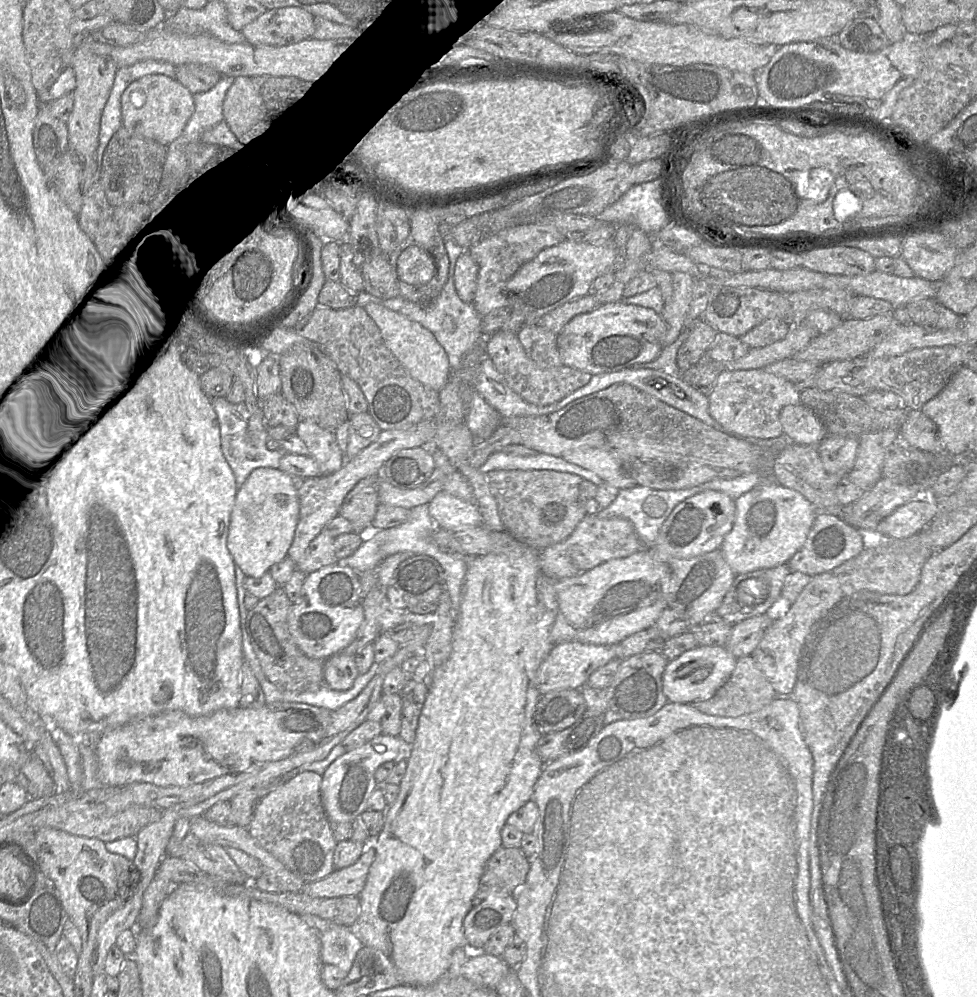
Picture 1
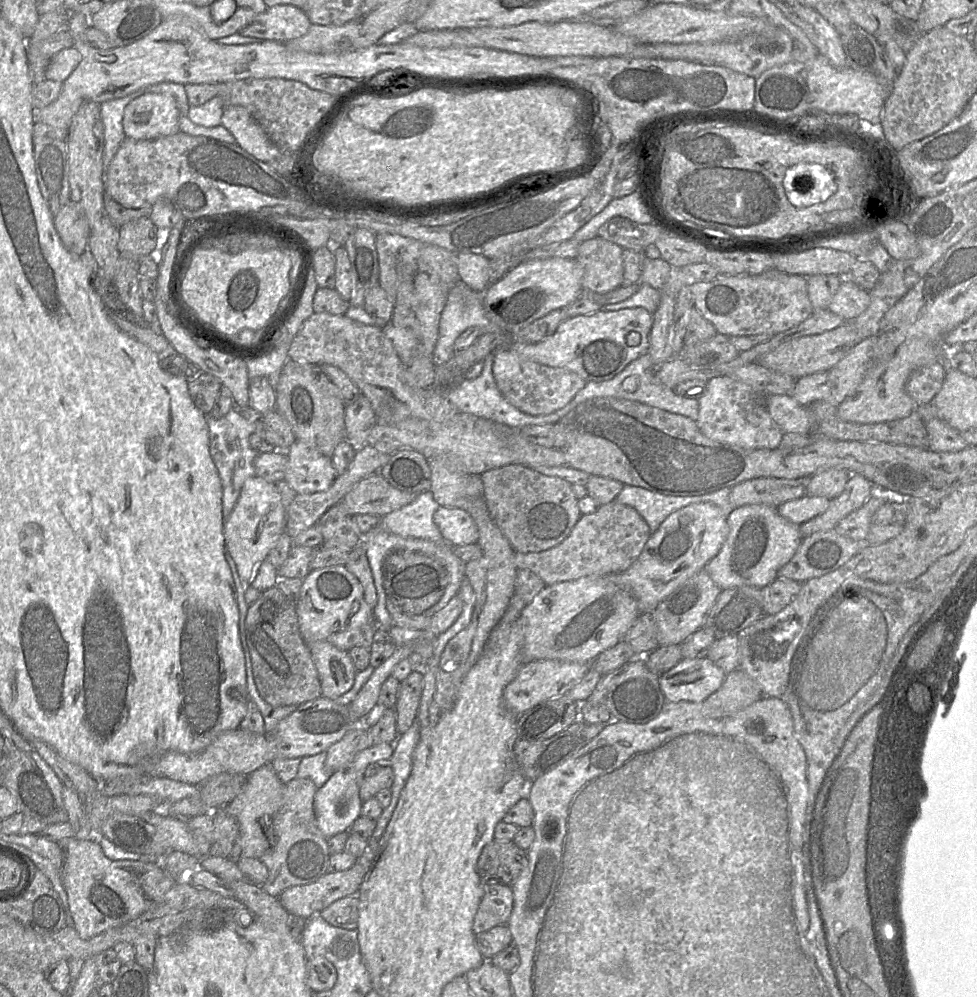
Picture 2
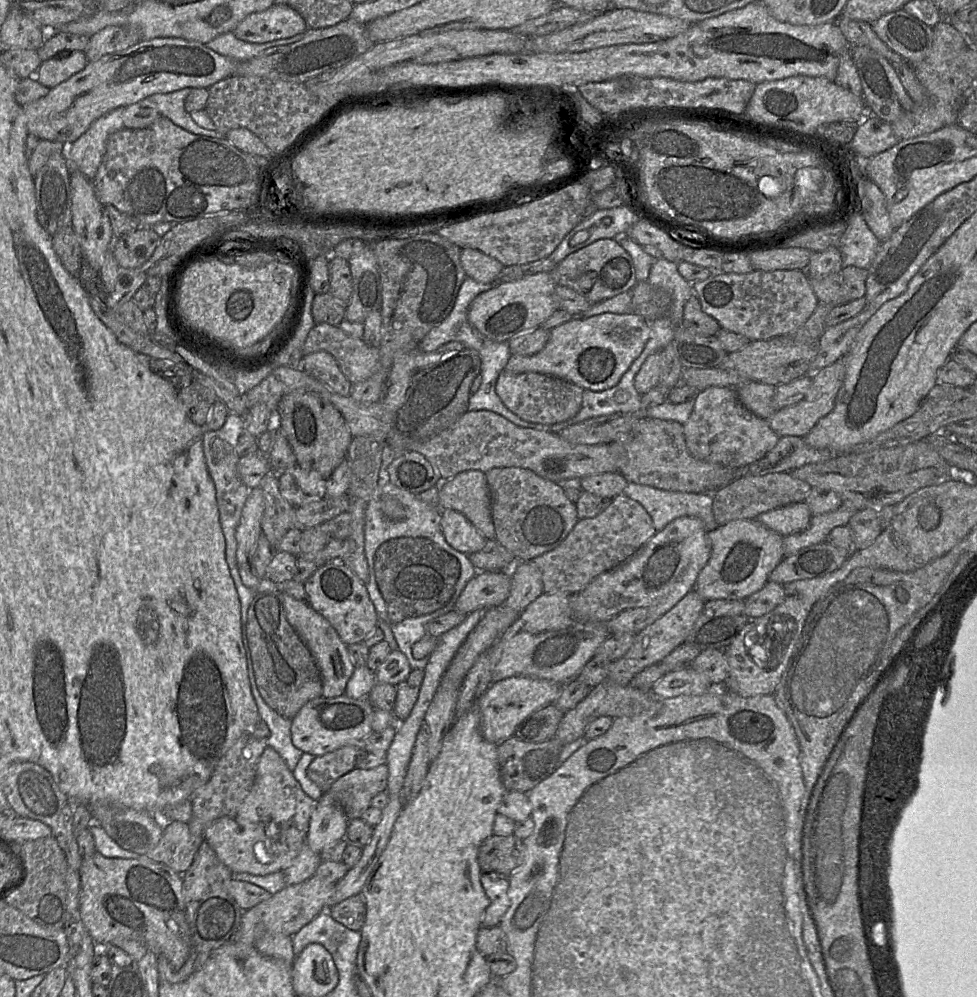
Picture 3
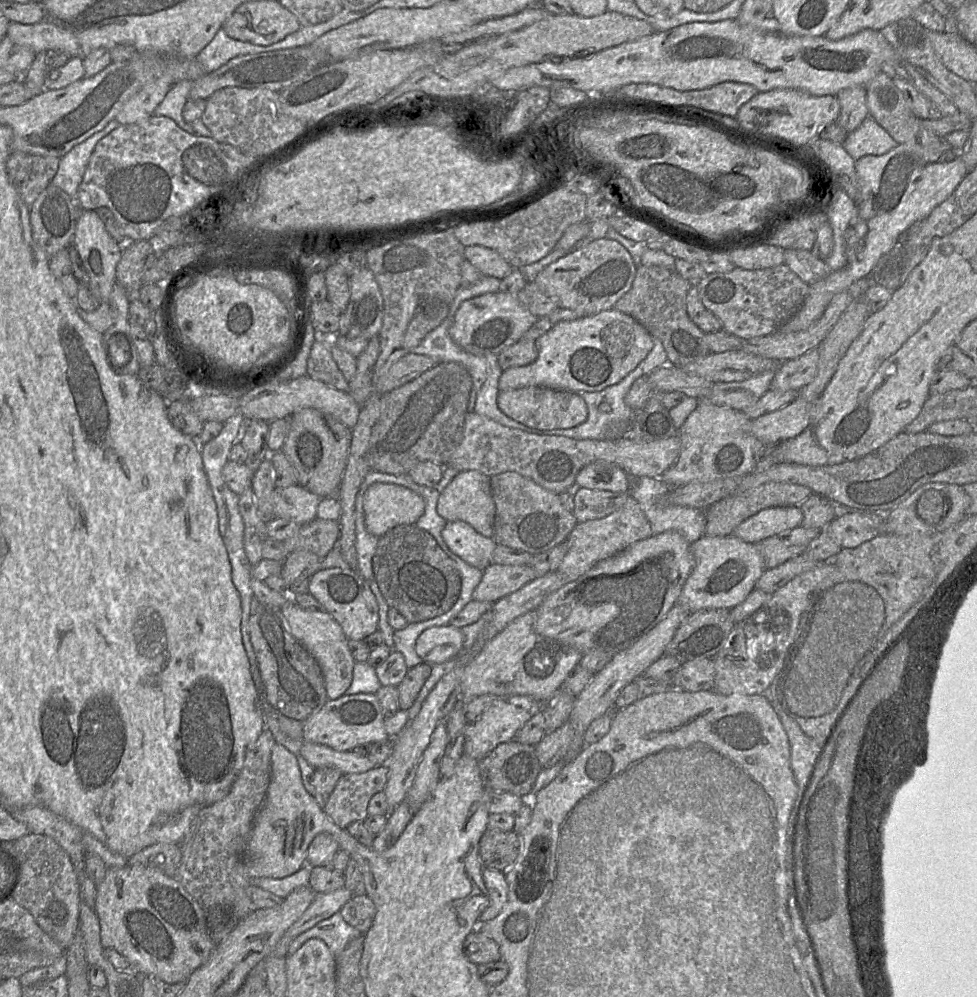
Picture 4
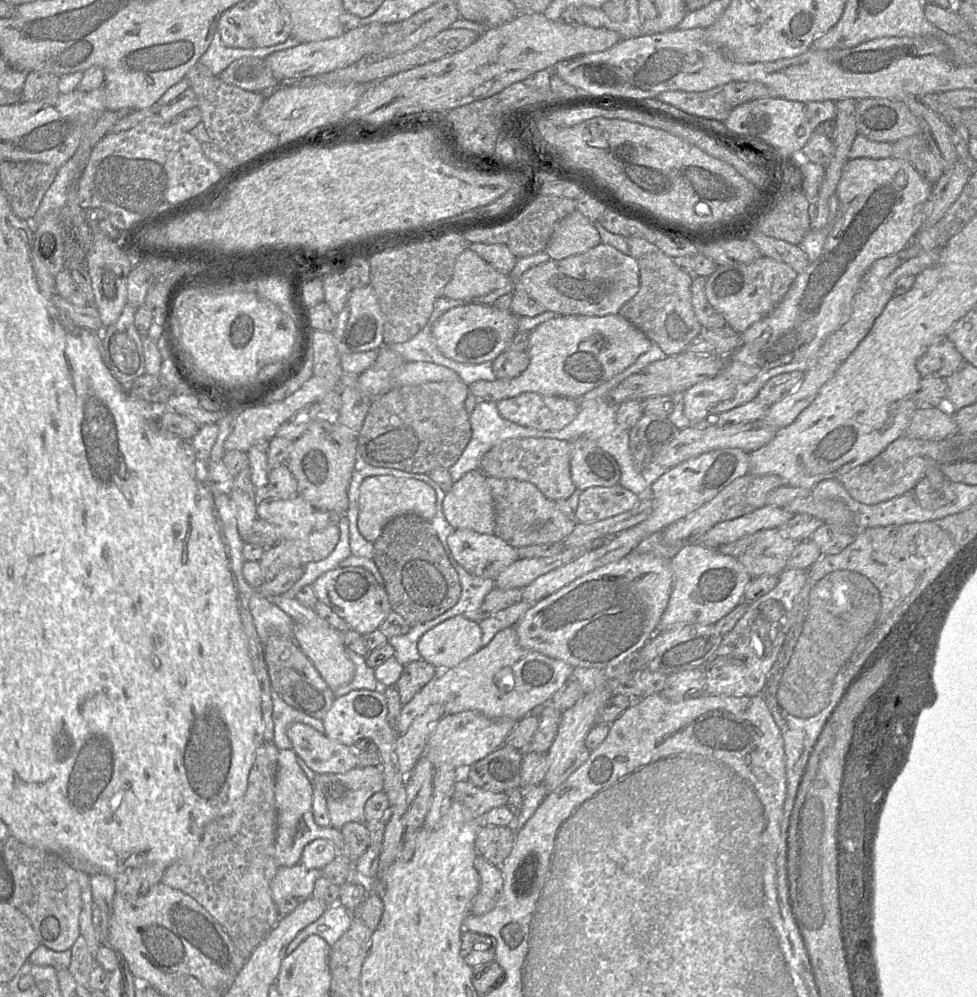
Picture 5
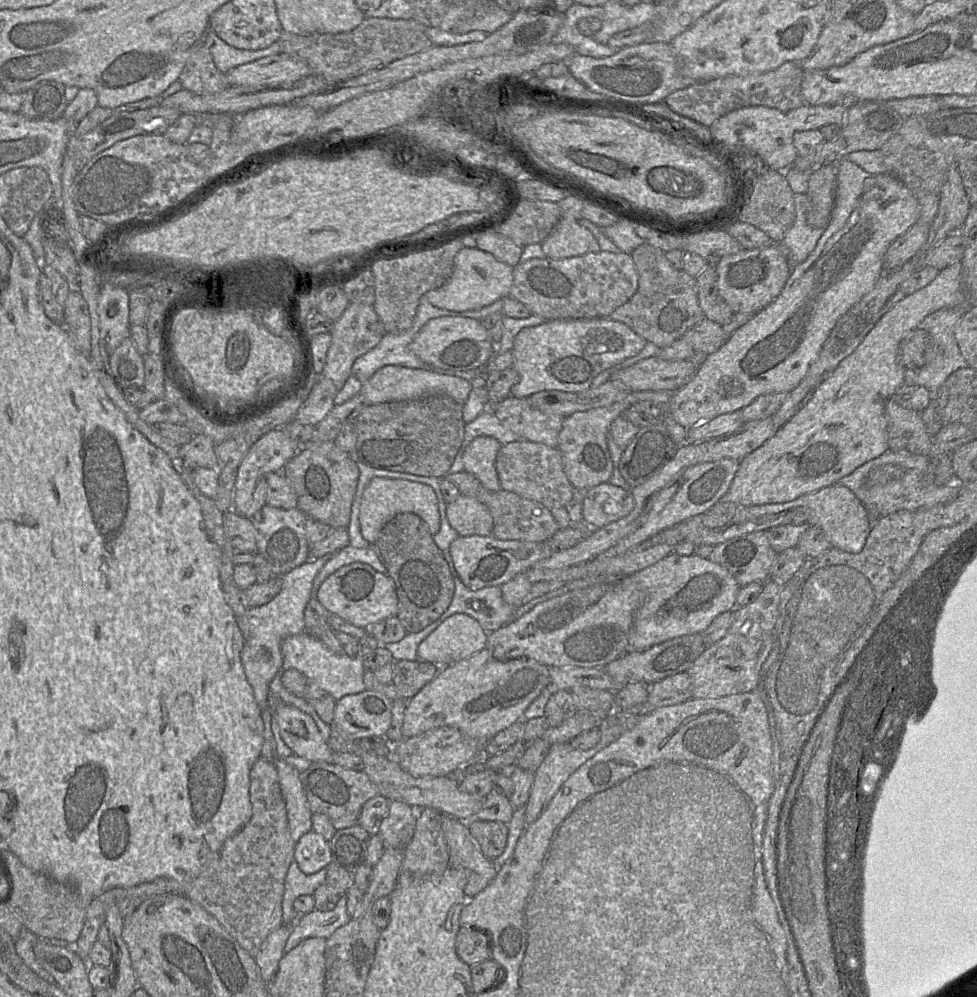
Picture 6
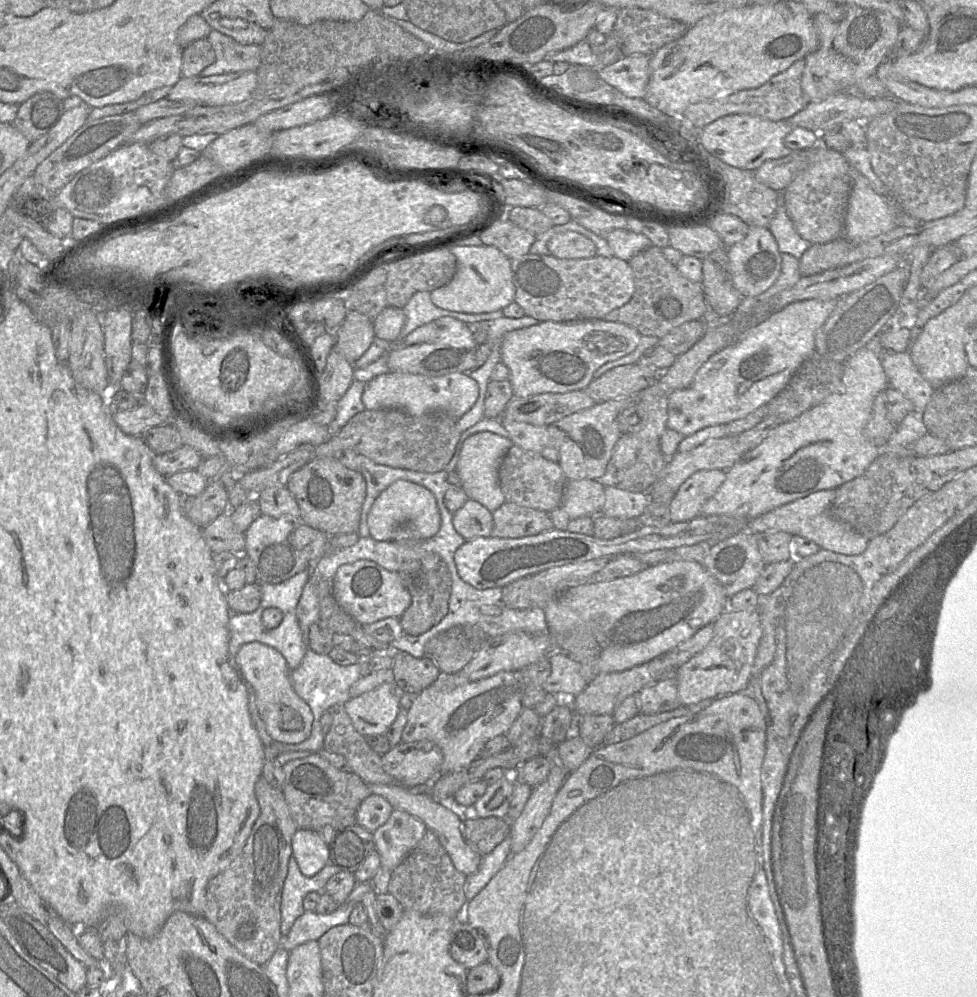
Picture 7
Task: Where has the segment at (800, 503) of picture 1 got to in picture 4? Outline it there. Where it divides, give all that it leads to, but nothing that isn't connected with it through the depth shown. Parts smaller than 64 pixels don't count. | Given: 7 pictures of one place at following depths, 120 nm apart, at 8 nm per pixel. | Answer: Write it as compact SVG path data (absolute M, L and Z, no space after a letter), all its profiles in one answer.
M734 535L706 536L690 544L694 567L687 578L677 604L689 612L701 609L732 609L742 603L755 589L757 580L765 571L761 554L755 544L747 543Z

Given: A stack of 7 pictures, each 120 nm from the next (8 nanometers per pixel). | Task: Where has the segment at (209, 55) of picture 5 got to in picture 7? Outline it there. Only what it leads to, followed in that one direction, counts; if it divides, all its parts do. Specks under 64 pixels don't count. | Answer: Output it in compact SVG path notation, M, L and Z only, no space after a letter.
M213 29L207 40L213 47L216 59L201 72L201 77L240 71L256 72L260 66L262 45L243 45Z

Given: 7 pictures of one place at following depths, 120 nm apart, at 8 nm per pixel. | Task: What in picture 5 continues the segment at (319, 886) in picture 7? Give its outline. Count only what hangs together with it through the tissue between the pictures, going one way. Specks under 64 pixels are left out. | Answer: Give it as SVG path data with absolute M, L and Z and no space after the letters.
M300 862L291 867L279 867L270 884L274 902L277 904L286 898L296 898L300 901L310 898L315 881L320 876L320 870L308 869Z

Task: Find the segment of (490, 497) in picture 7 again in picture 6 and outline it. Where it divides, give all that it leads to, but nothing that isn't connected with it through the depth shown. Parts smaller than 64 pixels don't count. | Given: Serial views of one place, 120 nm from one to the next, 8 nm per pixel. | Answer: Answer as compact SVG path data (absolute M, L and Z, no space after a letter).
M479 436L468 445L463 455L465 471L477 477L490 491L502 489L496 470L496 457L501 447L495 438Z

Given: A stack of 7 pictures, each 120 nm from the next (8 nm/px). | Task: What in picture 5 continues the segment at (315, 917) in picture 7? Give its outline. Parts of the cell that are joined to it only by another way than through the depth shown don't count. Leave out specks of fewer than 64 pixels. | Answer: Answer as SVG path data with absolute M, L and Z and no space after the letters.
M337 903L327 907L316 921L298 932L295 938L289 943L286 954L291 954L310 935L322 937L331 947L349 929L351 923L352 914L343 905Z

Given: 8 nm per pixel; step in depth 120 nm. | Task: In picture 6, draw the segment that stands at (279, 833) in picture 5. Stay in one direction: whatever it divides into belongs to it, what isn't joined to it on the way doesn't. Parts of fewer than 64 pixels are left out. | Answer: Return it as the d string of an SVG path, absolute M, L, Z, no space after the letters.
M278 758L276 768L285 801L289 832L292 839L297 842L301 836L312 830L312 813L298 770L287 764L284 758Z

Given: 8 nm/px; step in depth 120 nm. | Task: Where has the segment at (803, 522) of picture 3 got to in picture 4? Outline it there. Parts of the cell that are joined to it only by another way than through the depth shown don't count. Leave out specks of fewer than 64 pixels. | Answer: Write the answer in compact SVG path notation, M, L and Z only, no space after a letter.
M799 505L775 506L762 509L741 522L732 535L755 544L801 525L803 513Z

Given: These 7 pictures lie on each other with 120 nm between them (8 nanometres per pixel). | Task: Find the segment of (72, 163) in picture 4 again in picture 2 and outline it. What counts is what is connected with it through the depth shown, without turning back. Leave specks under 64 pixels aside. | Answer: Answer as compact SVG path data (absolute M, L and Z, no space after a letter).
M146 88L141 89L122 98L107 100L100 105L100 117L104 132L104 149L102 155L103 182L105 184L105 172L119 148L126 138L123 129L123 114L126 105L133 99L146 93Z

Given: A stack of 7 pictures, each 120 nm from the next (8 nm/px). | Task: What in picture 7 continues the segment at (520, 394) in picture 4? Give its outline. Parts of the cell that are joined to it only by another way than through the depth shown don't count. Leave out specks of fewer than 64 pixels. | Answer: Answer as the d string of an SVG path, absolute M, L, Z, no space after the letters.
M502 419L500 421L509 432L513 444L524 450L537 453L551 462L558 463L557 445L550 437L547 427Z

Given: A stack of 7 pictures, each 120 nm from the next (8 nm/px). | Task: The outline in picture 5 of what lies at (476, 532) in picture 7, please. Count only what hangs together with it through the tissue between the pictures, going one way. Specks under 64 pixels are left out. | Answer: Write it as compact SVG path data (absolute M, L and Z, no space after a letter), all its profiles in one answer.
M481 469L469 471L446 493L443 513L455 529L494 533L495 507L487 477Z

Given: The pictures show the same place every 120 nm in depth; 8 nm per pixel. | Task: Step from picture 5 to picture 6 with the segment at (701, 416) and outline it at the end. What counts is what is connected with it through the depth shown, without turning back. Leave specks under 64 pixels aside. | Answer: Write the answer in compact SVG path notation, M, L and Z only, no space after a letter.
M843 158L836 164L836 188L831 218L807 259L792 268L780 294L735 330L714 353L703 357L695 375L673 392L669 415L685 429L719 415L741 410L762 394L788 393L806 376L831 330L856 302L872 290L884 273L884 258L890 244L917 221L919 200L899 179L888 173L871 174Z

